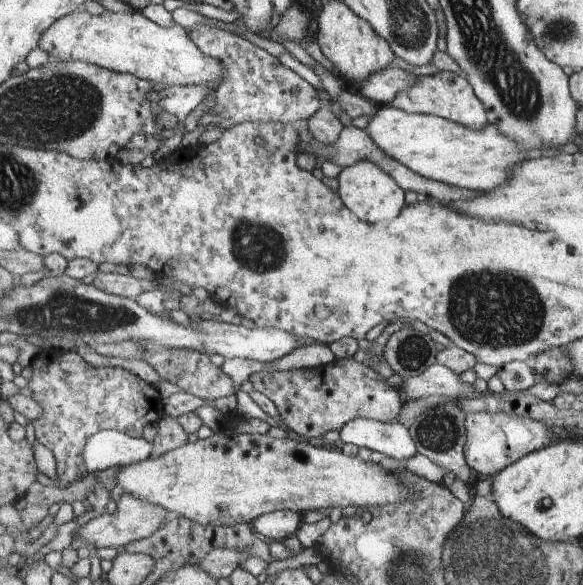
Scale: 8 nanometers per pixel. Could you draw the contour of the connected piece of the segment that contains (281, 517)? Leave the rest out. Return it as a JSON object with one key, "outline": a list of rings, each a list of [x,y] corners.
{"outline":[[[277,510],[259,516],[253,523],[256,533],[265,540],[282,541],[295,534],[302,524],[302,514],[291,510]]]}

